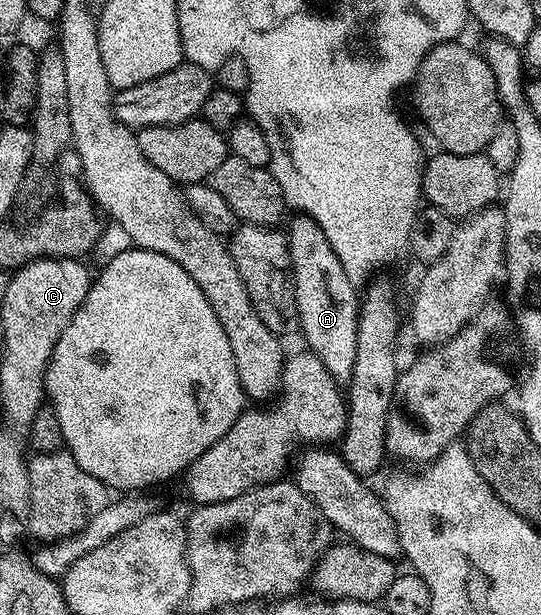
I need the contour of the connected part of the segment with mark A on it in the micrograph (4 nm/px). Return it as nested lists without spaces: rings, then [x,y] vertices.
[[[302,215],[292,216],[291,226],[286,226],[285,232],[291,255],[291,276],[295,278],[295,298],[299,312],[298,332],[303,333],[307,340],[306,348],[325,363],[325,371],[333,375],[340,383],[350,382],[353,375],[353,363],[357,359],[357,327],[359,326],[360,294],[357,286],[345,275],[345,267],[341,267],[341,259],[337,259],[337,251],[329,247],[329,239],[325,239],[325,231],[317,227],[312,217]]]

